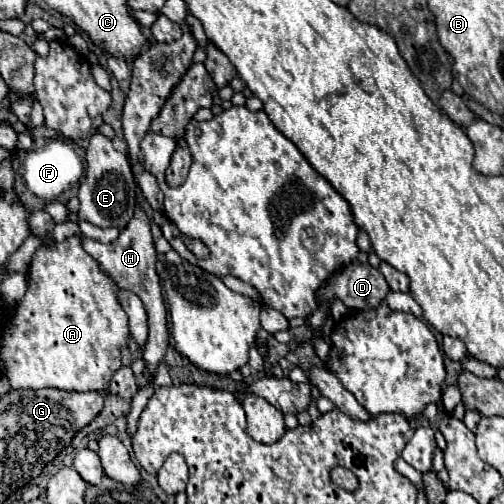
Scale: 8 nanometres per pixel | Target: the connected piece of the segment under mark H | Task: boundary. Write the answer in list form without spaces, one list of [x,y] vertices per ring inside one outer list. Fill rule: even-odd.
[[[137,201],[133,219],[121,229],[121,235],[115,243],[103,245],[103,243],[97,243],[93,239],[81,237],[81,245],[99,263],[101,271],[105,271],[121,289],[131,289],[143,301],[145,311],[147,311],[147,319],[149,319],[149,339],[147,339],[147,345],[143,349],[143,359],[147,361],[145,373],[151,377],[155,373],[155,367],[161,363],[161,359],[165,355],[165,349],[169,345],[169,333],[167,333],[167,309],[165,309],[165,303],[163,303],[159,277],[155,273],[155,261],[157,261],[155,243],[153,243],[153,237],[151,237],[149,217],[147,217],[141,201]]]

